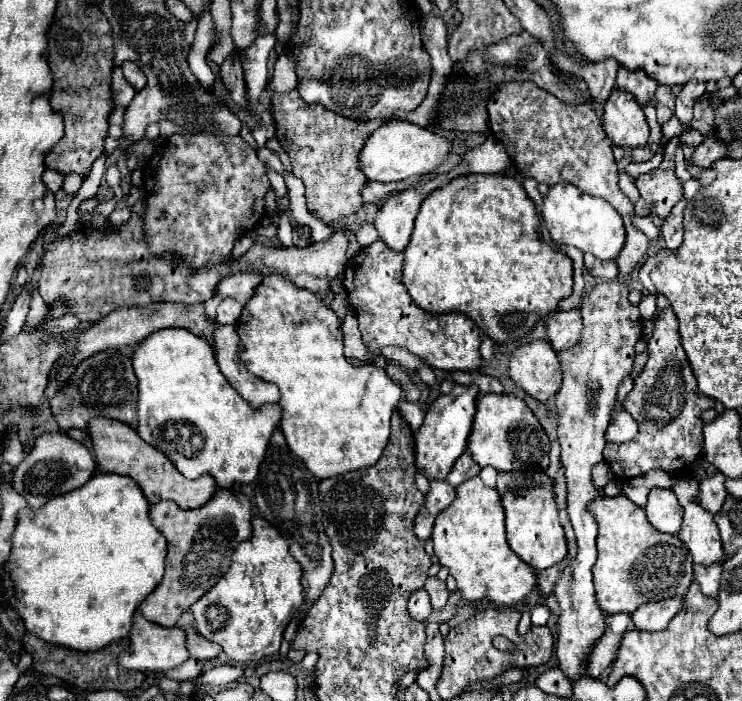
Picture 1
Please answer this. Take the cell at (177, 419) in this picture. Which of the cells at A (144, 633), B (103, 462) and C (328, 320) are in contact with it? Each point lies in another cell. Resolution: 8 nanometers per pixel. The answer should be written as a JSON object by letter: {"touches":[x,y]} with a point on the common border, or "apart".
{"A":"apart","B":{"touches":[172,461]},"C":{"touches":[281,415]}}

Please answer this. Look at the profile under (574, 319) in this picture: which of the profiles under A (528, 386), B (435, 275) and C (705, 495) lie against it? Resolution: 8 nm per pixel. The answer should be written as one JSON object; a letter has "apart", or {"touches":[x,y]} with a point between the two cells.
{"A":{"touches":[551,346]},"B":{"touches":[549,314]},"C":"apart"}

